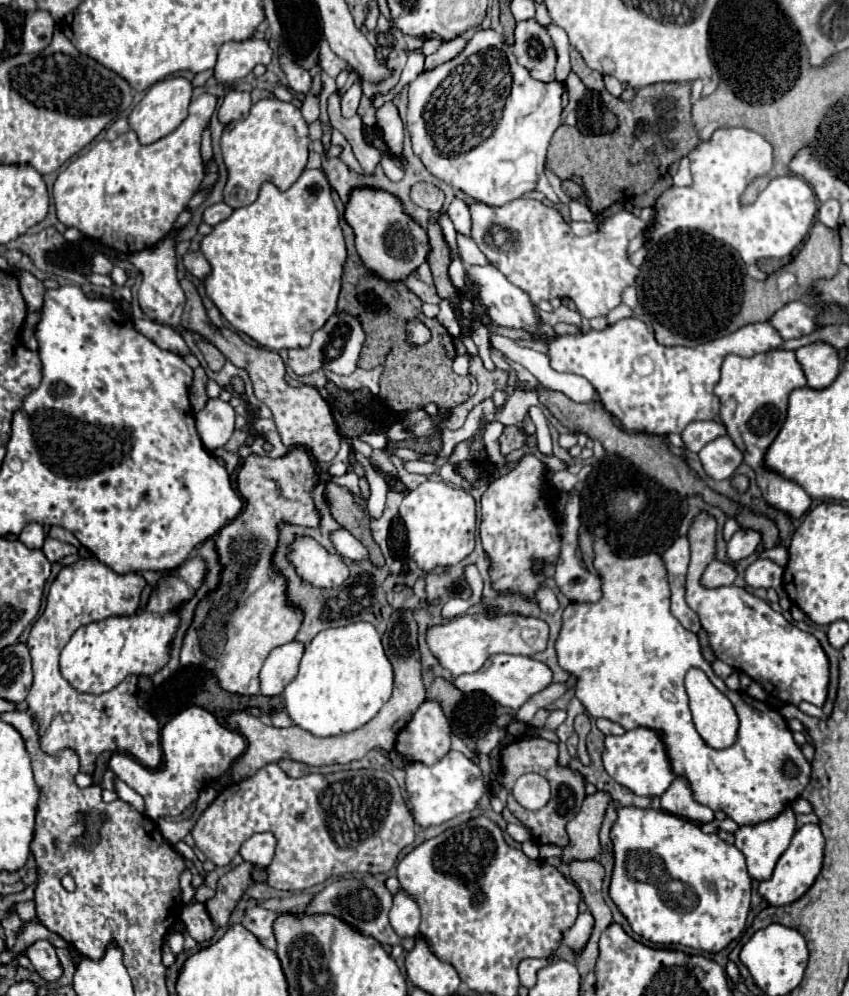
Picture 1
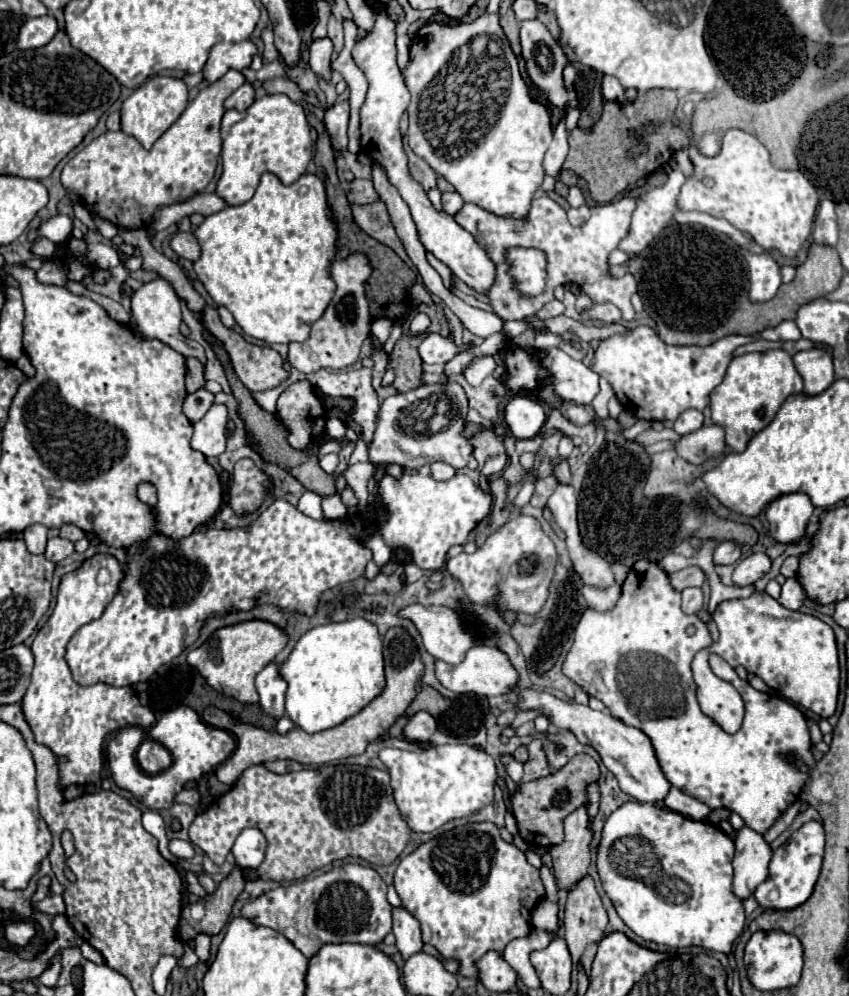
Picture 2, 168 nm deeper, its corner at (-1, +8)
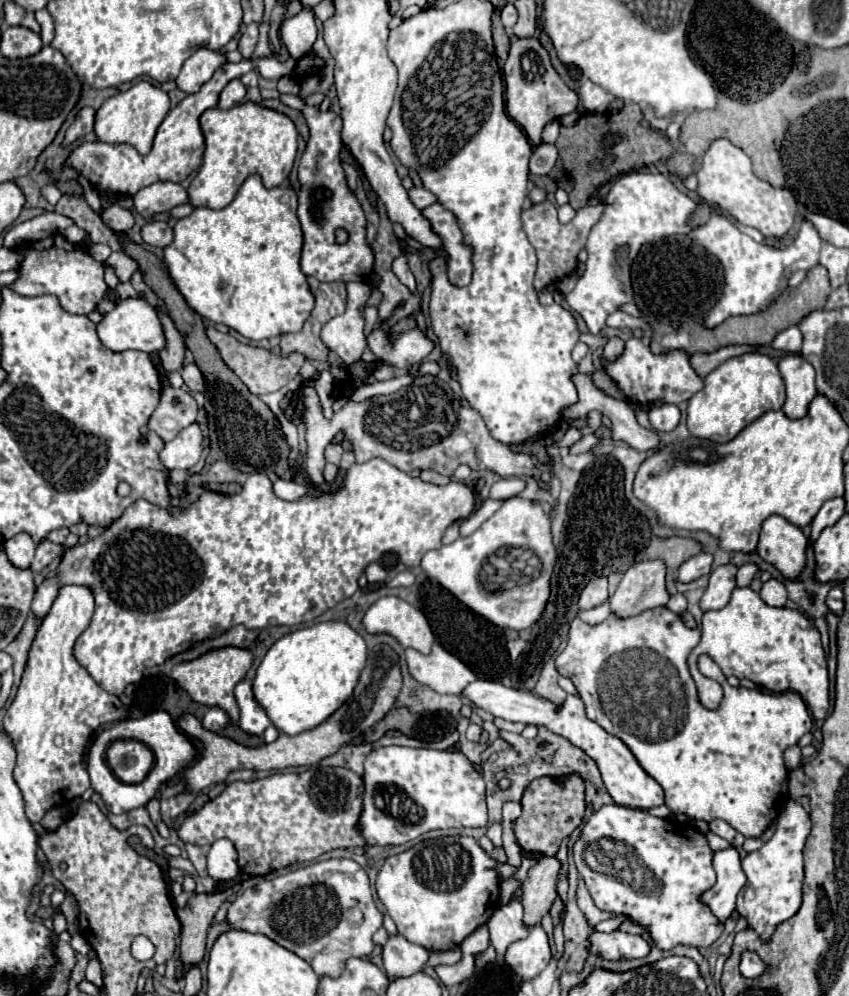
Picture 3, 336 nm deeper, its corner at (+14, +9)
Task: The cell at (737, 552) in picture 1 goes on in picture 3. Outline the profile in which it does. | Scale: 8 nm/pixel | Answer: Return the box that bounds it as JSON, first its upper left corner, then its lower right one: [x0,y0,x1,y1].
[677,552,713,582]

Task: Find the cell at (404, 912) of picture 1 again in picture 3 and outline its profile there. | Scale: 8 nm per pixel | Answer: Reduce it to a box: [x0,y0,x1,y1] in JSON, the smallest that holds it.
[383,934,429,980]

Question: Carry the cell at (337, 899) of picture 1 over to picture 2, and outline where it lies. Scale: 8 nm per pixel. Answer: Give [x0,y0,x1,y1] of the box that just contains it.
[242,863,392,957]

